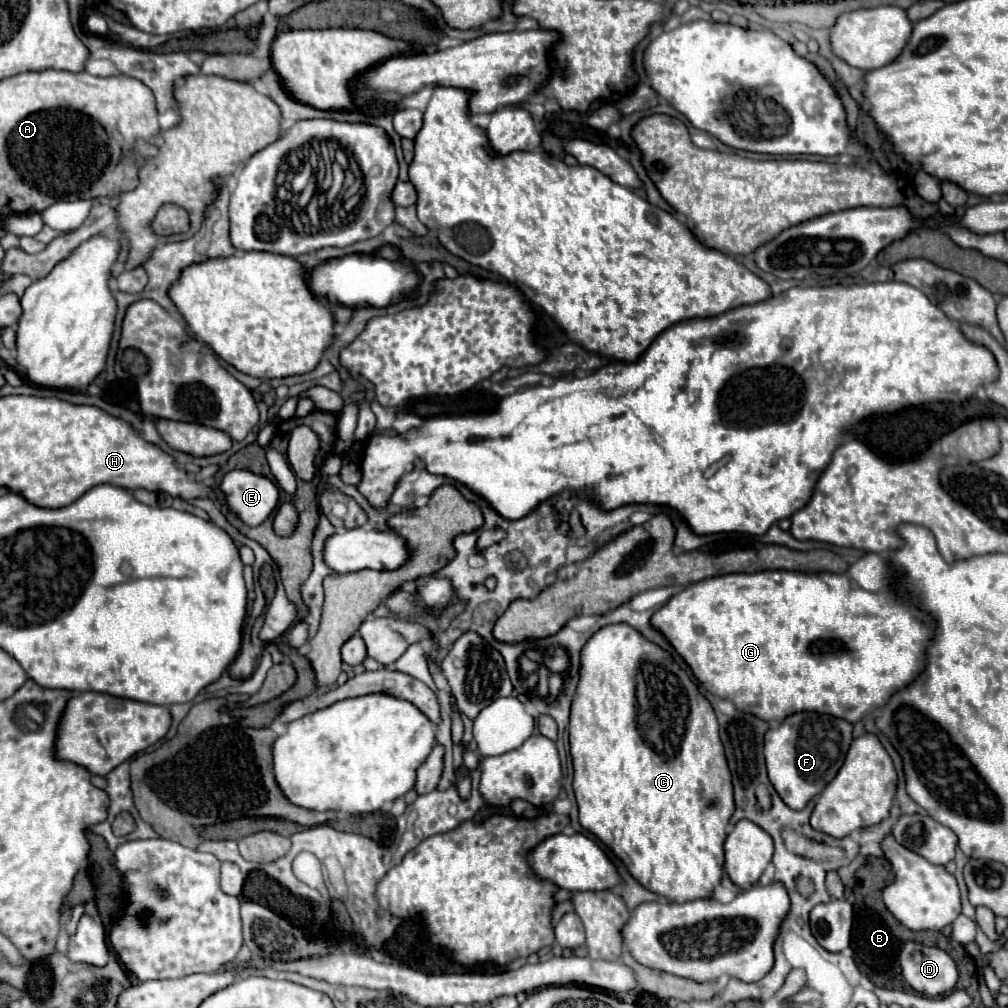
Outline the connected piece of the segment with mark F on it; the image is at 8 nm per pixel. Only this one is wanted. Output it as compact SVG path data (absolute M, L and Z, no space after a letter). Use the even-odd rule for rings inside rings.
M803 711L787 717L779 727L767 731L765 737L765 761L769 781L791 809L803 809L813 797L817 797L839 773L845 755L851 745L851 723L823 713Z

